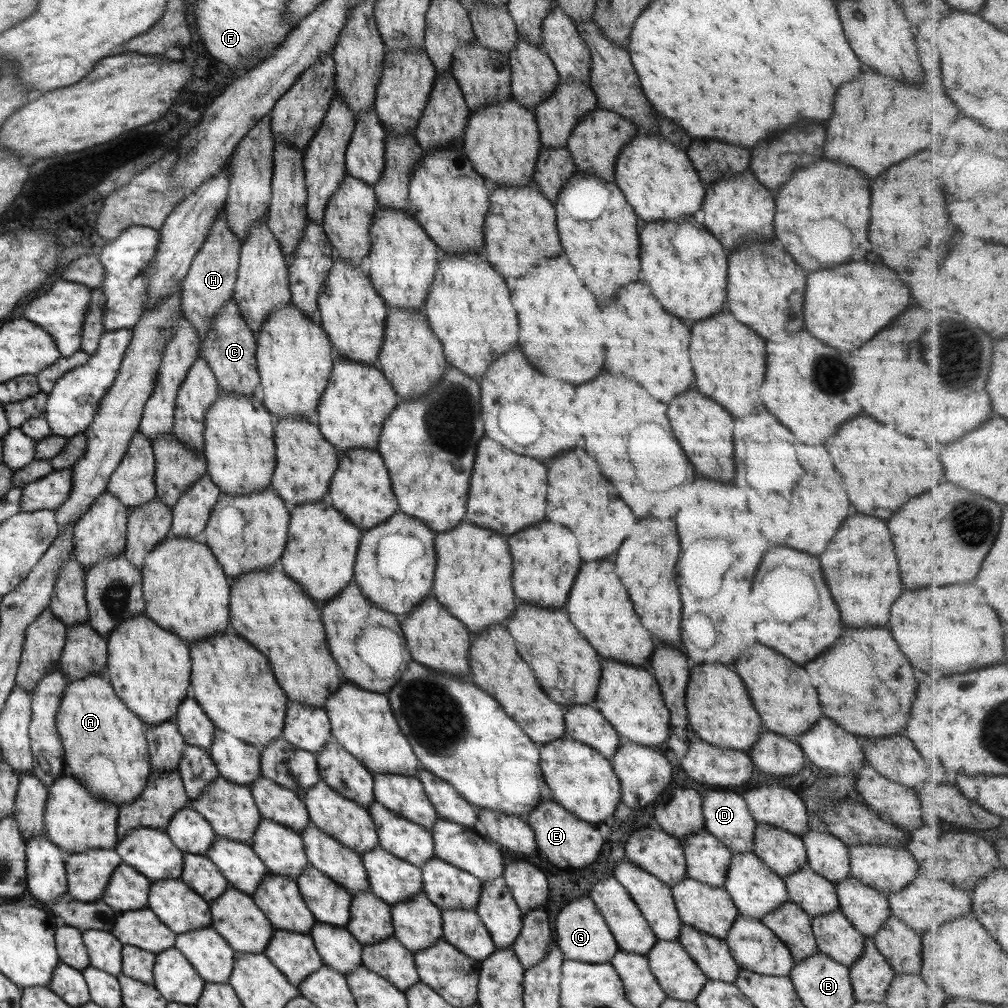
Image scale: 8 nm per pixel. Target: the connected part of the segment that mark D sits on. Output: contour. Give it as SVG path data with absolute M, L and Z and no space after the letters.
M709 792L701 798L704 829L733 854L752 852L755 822L741 794Z

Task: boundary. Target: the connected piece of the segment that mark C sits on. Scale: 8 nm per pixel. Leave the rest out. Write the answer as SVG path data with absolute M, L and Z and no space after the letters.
M232 300L219 309L212 320L207 336L200 344L198 356L207 363L222 392L253 395L253 390L260 381L255 360L256 337L252 335L251 329L247 328L238 313L237 305Z

